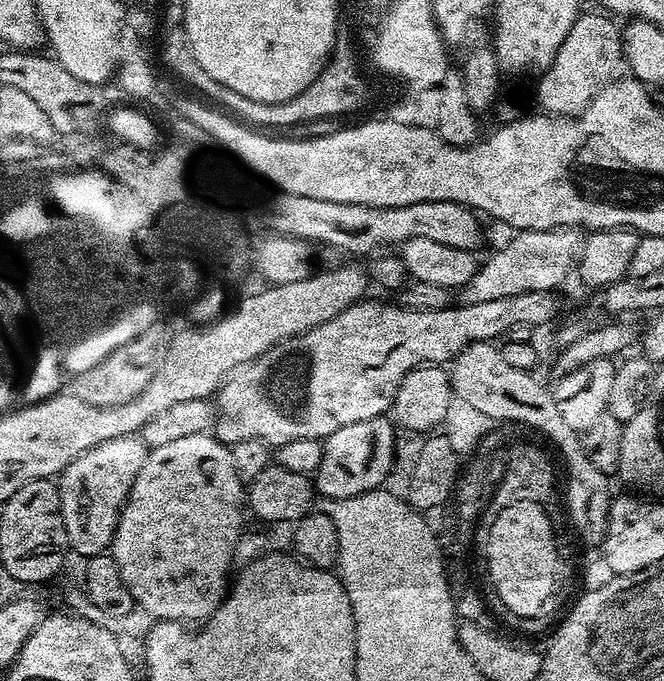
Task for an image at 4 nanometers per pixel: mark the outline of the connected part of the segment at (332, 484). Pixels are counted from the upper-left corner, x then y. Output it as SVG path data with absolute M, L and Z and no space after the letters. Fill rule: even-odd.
M387 415L366 418L366 422L354 422L334 430L334 434L323 441L322 462L314 473L315 491L329 500L345 500L363 492L377 491L396 456L395 431L397 429Z

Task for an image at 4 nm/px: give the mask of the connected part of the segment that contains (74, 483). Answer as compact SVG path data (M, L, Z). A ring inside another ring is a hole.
M139 435L114 438L86 450L77 460L72 460L58 477L60 513L66 530L69 549L80 558L99 556L109 551L120 510L128 500L142 462L150 449Z

